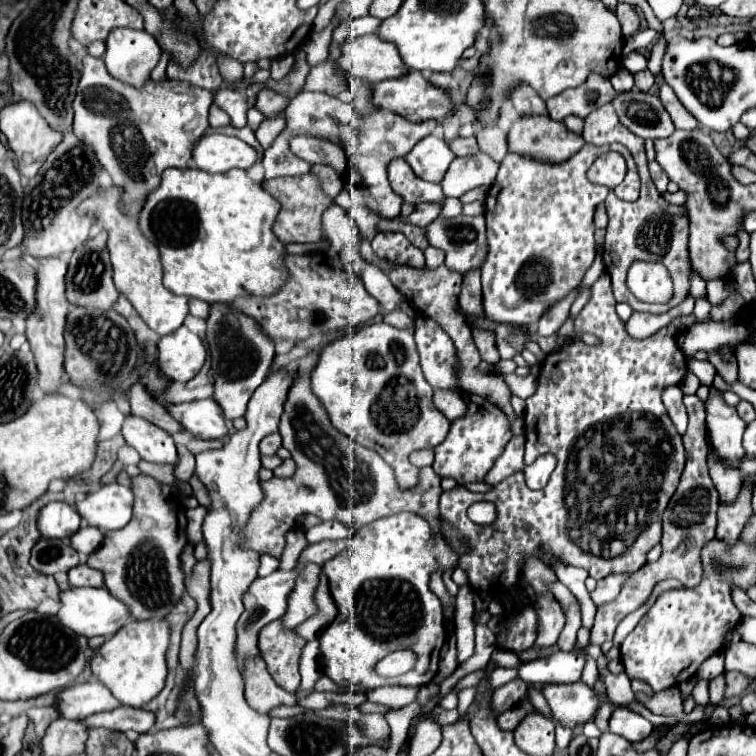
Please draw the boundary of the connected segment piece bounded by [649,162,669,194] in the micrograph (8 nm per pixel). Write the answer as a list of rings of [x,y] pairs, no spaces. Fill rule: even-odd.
[[[649,162],[649,170],[651,170],[651,178],[653,178],[653,182],[655,182],[657,190],[659,190],[661,194],[663,194],[663,192],[667,192],[669,178],[667,178],[667,174],[659,168],[659,164],[657,164],[657,162]]]

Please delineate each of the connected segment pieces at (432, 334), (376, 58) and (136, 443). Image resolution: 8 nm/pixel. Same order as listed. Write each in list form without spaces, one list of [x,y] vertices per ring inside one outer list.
[[[417,318],[415,342],[421,356],[421,368],[429,384],[435,388],[459,388],[453,372],[453,344],[443,328],[431,318]]]
[[[369,34],[361,38],[349,38],[343,44],[341,66],[353,78],[365,78],[369,82],[381,82],[401,78],[409,72],[393,42],[383,42],[379,36]]]
[[[127,416],[123,424],[123,438],[147,462],[155,464],[177,462],[177,448],[173,438],[165,430],[153,426],[151,422],[141,422],[141,418]]]

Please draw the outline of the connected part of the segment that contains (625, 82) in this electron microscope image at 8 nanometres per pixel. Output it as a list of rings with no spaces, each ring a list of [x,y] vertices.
[[[619,70],[617,74],[611,76],[611,84],[617,92],[621,90],[631,90],[633,88],[633,74],[629,70]]]

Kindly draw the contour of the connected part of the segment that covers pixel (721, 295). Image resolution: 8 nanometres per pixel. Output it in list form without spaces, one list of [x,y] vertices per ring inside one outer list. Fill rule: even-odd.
[[[707,280],[707,298],[715,306],[717,302],[723,302],[733,292],[731,282],[727,280]]]

